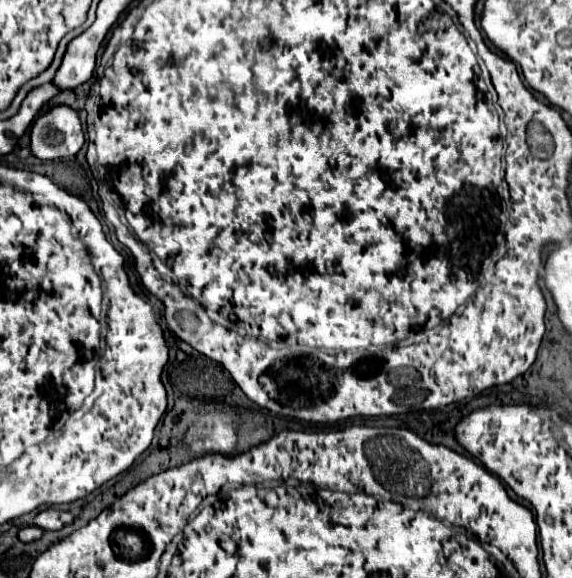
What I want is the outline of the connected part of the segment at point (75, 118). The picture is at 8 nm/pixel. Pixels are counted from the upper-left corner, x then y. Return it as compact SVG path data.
M56 106L38 116L30 132L32 154L40 160L58 160L76 156L84 146L80 116L68 106Z

